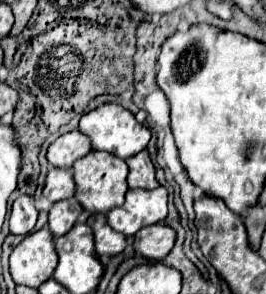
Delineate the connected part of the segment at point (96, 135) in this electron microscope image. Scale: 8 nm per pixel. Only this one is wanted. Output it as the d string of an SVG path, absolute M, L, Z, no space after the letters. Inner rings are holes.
M105 103L105 105L85 113L79 121L79 131L91 139L91 149L115 153L119 159L137 155L139 151L143 151L147 147L147 143L151 139L149 129L145 125L137 123L135 115L117 103Z

